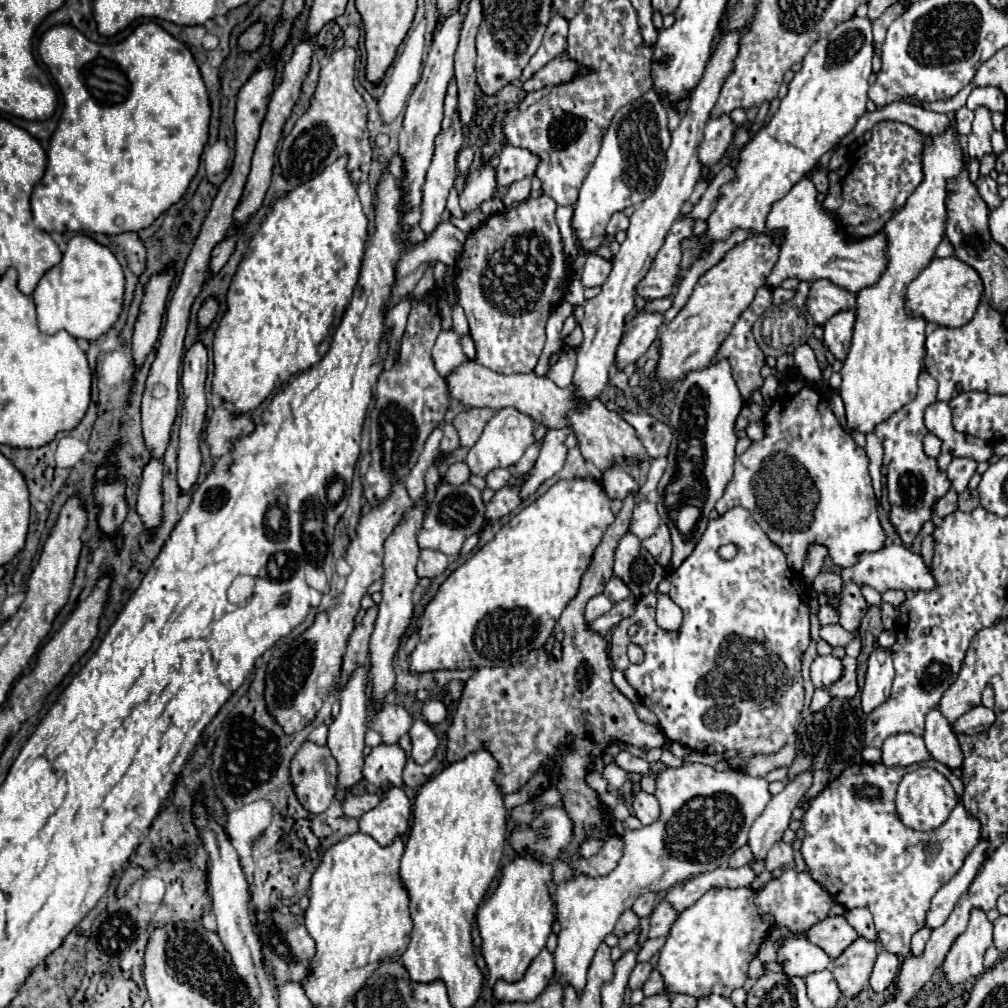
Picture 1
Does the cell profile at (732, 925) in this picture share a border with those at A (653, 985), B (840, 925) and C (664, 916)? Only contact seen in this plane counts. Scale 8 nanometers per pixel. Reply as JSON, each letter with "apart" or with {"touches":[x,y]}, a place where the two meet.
{"A":{"touches":[660,973]},"B":{"touches":[815,923]},"C":{"touches":[672,924]}}

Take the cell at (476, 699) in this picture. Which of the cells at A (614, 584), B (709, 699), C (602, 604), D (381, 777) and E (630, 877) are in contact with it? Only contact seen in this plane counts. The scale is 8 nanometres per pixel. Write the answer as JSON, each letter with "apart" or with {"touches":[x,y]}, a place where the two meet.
{"A":{"touches":[605,583]},"B":{"touches":[609,658]},"C":{"touches":[586,604]},"D":"apart","E":{"touches":[611,869]}}

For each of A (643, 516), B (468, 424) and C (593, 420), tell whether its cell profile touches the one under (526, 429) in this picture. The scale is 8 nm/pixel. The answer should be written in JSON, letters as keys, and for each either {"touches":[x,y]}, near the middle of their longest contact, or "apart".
{"A":"apart","B":{"touches":[482,431]},"C":{"touches":[518,411]}}

